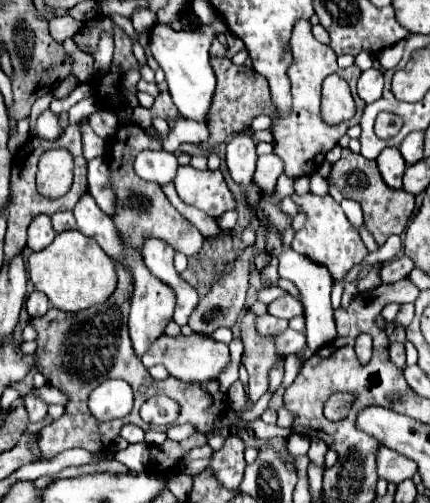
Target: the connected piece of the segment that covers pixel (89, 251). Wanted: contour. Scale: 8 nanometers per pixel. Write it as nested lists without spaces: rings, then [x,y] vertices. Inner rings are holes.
[[[67,230],[55,236],[55,240],[41,252],[29,256],[29,280],[39,292],[45,292],[51,304],[63,312],[81,312],[89,306],[105,302],[117,286],[115,262],[101,250],[101,246],[83,236],[79,230]]]

